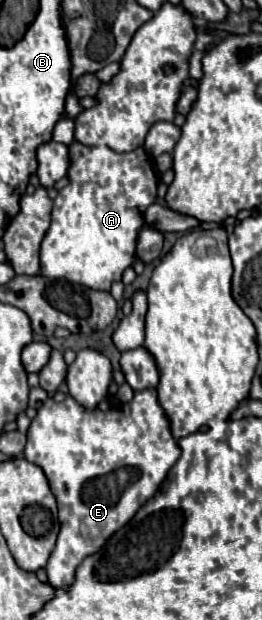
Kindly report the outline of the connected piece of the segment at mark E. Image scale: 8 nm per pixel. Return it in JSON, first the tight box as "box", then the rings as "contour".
{"box":[24,388,180,590],"contour":[[[156,388],[140,390],[130,402],[108,412],[86,410],[72,396],[62,402],[48,398],[26,436],[24,456],[44,470],[58,500],[60,534],[46,564],[48,582],[68,590],[80,562],[96,554],[154,496],[180,450]]]}

